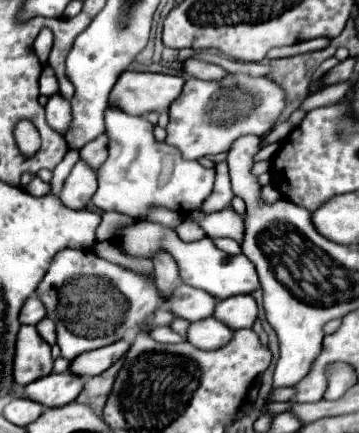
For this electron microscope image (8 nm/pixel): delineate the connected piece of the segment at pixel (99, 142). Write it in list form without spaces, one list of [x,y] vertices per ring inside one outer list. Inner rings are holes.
[[[100,134],[98,138],[94,138],[92,142],[88,142],[86,146],[80,148],[80,158],[94,170],[98,170],[106,158],[108,158],[108,138],[106,134]]]

